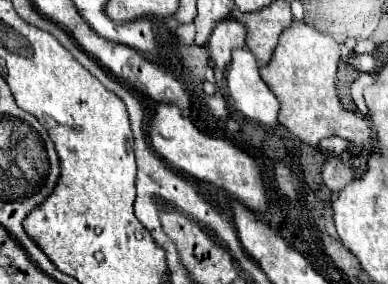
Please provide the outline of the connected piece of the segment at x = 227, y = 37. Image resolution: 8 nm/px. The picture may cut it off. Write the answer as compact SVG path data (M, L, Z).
M232 18L218 22L210 36L210 60L218 70L226 70L230 62L230 54L234 48L244 48L244 26Z

